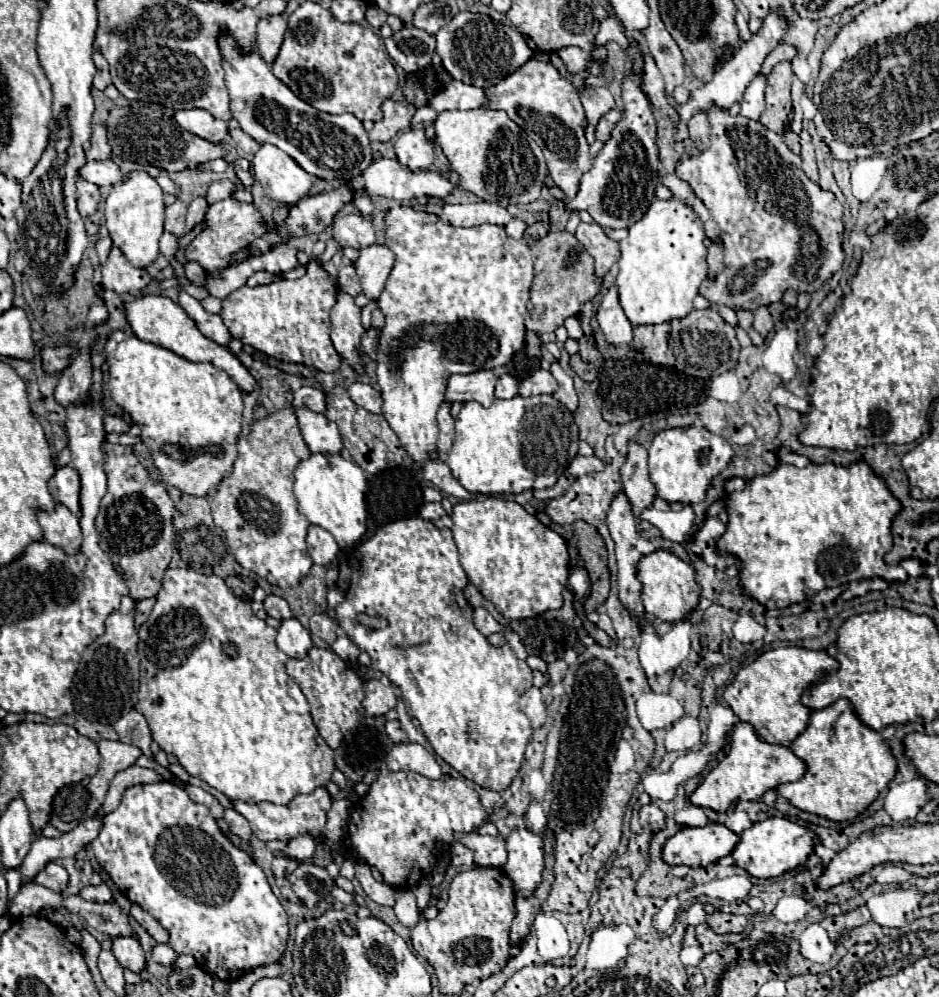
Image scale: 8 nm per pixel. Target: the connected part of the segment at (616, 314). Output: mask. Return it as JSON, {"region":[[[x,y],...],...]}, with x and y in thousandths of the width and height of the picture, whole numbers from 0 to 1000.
{"region":[[[655,285],[649,287],[649,291],[644,293],[644,297],[636,309],[636,323],[638,323],[646,343],[653,345],[655,349],[666,349],[672,343],[674,329],[672,329],[670,319],[666,319],[666,313],[661,311]]]}

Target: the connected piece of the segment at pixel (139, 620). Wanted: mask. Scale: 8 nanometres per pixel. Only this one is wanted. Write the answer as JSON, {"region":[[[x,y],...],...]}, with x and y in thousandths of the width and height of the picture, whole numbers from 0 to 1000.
{"region":[[[154,600],[154,602],[146,604],[146,608],[144,608],[144,628],[150,628],[159,620],[163,606],[165,606],[165,600]]]}

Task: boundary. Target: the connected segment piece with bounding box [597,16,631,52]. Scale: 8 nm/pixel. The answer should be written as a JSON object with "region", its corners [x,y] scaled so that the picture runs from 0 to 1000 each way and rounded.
{"region":[[[646,16],[646,18],[640,22],[638,34],[636,34],[636,44],[638,44],[638,46],[646,44],[649,40],[655,40],[666,52],[672,48],[672,38],[668,36],[668,32],[666,32],[666,28],[661,26],[661,22],[655,20],[655,16]]]}

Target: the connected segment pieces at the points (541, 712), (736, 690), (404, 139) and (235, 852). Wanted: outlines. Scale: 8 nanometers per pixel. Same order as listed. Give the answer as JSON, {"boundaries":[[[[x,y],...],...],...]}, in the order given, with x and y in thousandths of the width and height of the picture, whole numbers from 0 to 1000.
{"boundaries":[[[[563,690],[559,696],[555,696],[555,712],[559,714],[559,718],[565,722],[568,730],[574,730],[580,726],[583,714],[580,714],[580,704],[576,700],[576,692],[574,690]]],[[[847,648],[817,652],[802,666],[791,668],[785,674],[781,684],[772,690],[770,702],[789,724],[798,724],[804,730],[804,736],[810,742],[840,748],[842,742],[847,742],[862,724],[864,712],[853,706],[855,692],[887,672],[891,672],[891,662],[885,660],[879,652],[868,654]]],[[[438,128],[421,140],[423,160],[436,171],[444,173],[461,164],[461,146],[453,138],[450,128]]],[[[171,782],[133,792],[129,806],[112,816],[105,839],[97,845],[103,865],[122,889],[180,933],[180,947],[188,957],[203,957],[210,969],[235,983],[252,983],[257,975],[299,963],[306,951],[306,917],[289,895],[280,873],[263,855],[248,849],[233,832],[218,808],[208,806],[193,786]]]]}

